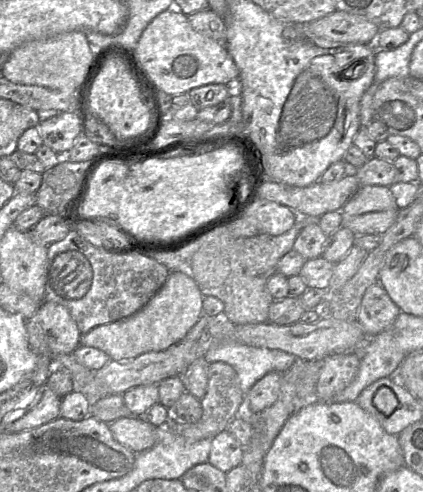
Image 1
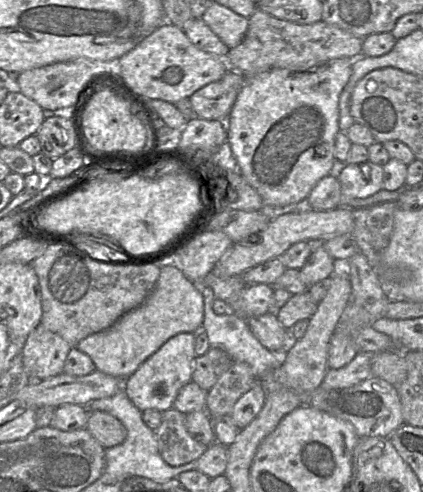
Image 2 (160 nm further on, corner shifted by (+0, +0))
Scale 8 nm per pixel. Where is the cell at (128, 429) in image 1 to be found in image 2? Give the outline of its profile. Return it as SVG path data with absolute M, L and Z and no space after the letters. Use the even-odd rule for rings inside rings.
M103 411L89 412L85 428L105 449L123 443L127 437L121 421Z

